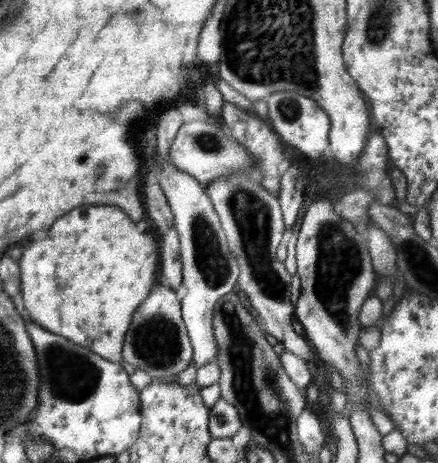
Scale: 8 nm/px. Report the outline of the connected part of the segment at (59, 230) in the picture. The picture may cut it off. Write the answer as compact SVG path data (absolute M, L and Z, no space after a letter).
M81 205L59 218L49 236L23 250L21 256L21 298L25 300L31 320L45 330L59 334L79 346L85 346L109 362L123 363L125 332L137 306L149 296L159 272L160 253L153 235L137 228L135 222L118 206Z

